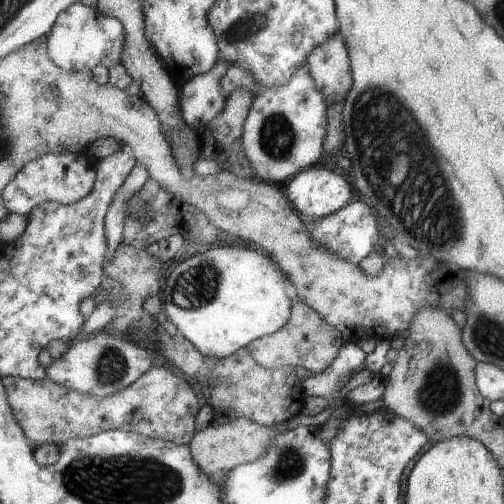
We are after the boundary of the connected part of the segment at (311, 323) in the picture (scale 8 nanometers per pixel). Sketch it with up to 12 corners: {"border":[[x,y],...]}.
{"border":[[293,301],[281,329],[245,347],[259,366],[327,368],[345,338]]}

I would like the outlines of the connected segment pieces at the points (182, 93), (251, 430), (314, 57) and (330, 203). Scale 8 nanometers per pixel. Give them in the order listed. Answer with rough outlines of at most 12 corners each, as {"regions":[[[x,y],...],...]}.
{"regions":[[[228,62],[180,83],[178,105],[197,131],[222,112]],[[239,417],[187,446],[211,483],[262,457],[286,423]],[[337,30],[306,60],[328,104],[351,88],[349,52]],[[310,166],[287,186],[305,220],[346,205],[352,188],[331,168]]]}

